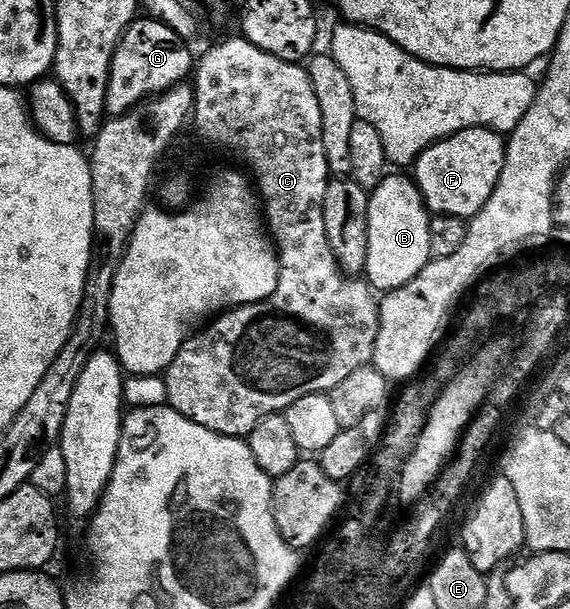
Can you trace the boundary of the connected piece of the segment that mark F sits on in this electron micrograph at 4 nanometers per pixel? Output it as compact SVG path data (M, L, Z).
M487 127L463 129L455 135L449 135L447 139L440 140L439 143L432 144L412 167L412 178L424 197L426 210L434 215L460 217L464 221L469 221L478 215L480 209L488 205L488 197L492 197L500 181L500 173L504 173L506 144L507 140L499 132L489 131Z

